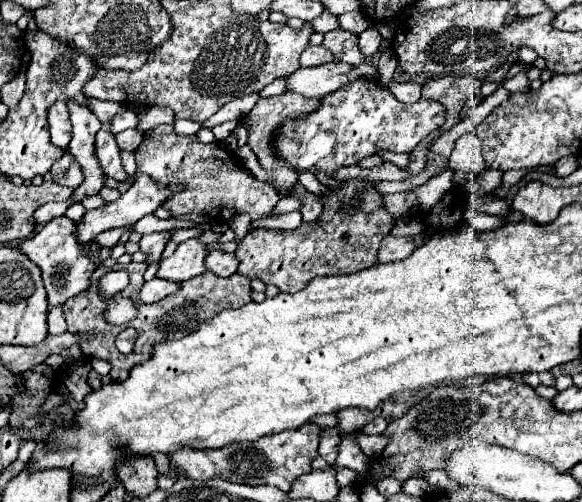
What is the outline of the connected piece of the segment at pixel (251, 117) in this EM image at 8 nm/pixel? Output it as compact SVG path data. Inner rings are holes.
M284 92L280 96L260 98L256 102L256 106L246 114L246 118L242 118L242 122L248 126L248 146L256 154L258 162L262 164L262 168L274 178L274 186L278 186L278 188L290 188L296 182L296 172L292 172L292 168L288 168L288 164L284 164L284 160L280 160L280 158L274 156L276 152L272 150L272 140L276 136L276 130L286 120L290 120L290 118L304 118L312 110L316 112L316 108L320 108L320 98L304 98L304 96L296 94L296 92Z

